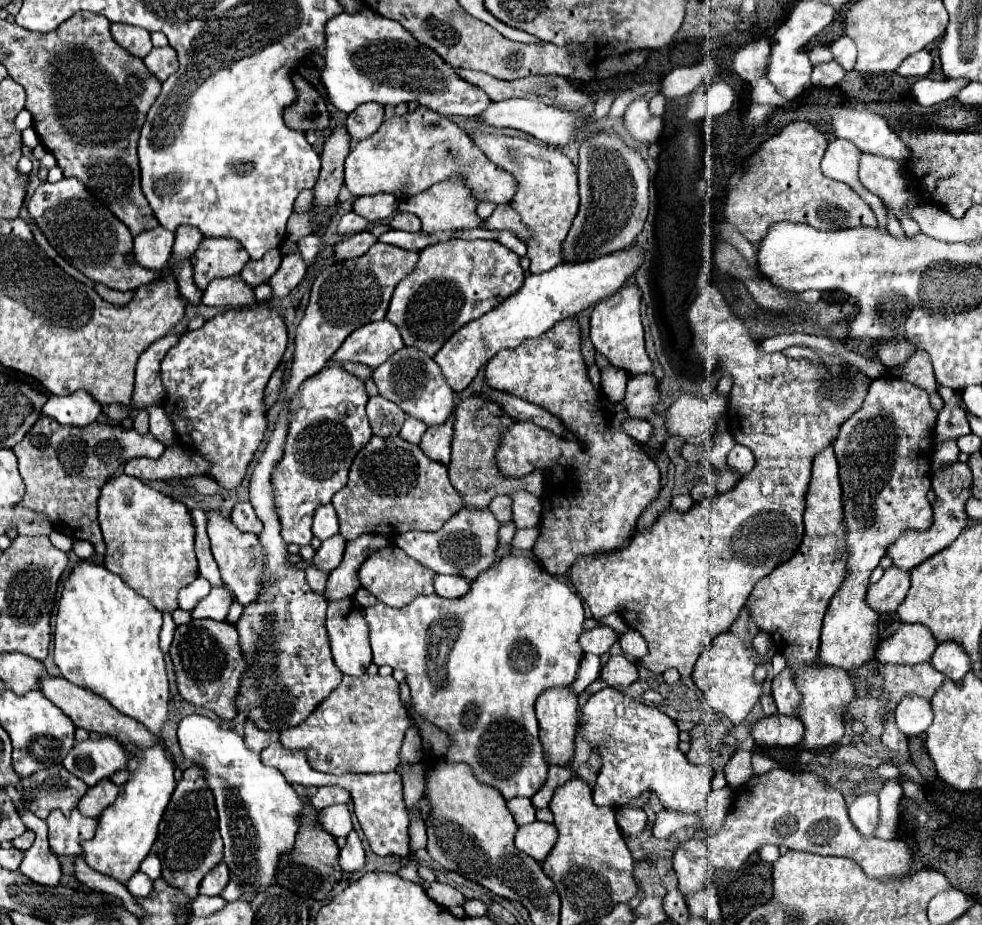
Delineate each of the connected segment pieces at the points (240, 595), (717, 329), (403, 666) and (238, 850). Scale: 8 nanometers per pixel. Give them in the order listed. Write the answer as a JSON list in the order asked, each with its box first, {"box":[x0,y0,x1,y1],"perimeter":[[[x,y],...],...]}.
[{"box":[205,510,263,604],"perimeter":[[[205,510],[207,518],[209,518],[209,526],[207,526],[207,534],[211,538],[211,550],[213,550],[213,558],[219,564],[219,572],[223,578],[223,584],[235,594],[239,604],[247,604],[253,602],[257,598],[259,586],[261,586],[261,568],[263,568],[263,550],[261,544],[257,540],[255,534],[249,532],[241,532],[233,526],[233,522],[229,518],[225,518],[219,510]]]},{"box":[569,286,873,676],"perimeter":[[[705,286],[705,290],[697,294],[687,310],[687,318],[693,333],[692,354],[705,373],[723,368],[733,376],[727,428],[737,444],[753,452],[755,466],[733,490],[695,502],[687,512],[667,508],[651,528],[633,534],[625,550],[597,558],[581,558],[569,574],[575,590],[579,588],[581,598],[589,604],[593,618],[617,612],[633,630],[643,634],[649,644],[649,654],[641,658],[641,662],[649,672],[663,674],[673,666],[681,676],[691,676],[697,658],[709,648],[715,636],[731,628],[753,586],[797,552],[803,538],[803,506],[811,480],[811,462],[825,446],[833,444],[841,424],[861,408],[873,382],[873,378],[859,374],[851,364],[813,364],[809,360],[787,358],[781,352],[759,352],[757,344],[747,336],[743,322],[731,314],[715,286]]]},{"box":[365,554,585,800],"perimeter":[[[509,554],[481,572],[461,598],[447,600],[437,594],[421,594],[403,608],[377,602],[365,608],[365,618],[371,626],[373,662],[407,672],[415,710],[451,736],[453,744],[445,760],[467,762],[477,780],[495,786],[505,800],[537,794],[547,780],[549,764],[543,758],[533,706],[545,688],[567,686],[577,678],[579,662],[585,654],[579,644],[579,636],[585,632],[585,614],[579,596],[545,572],[533,558]]]},{"box":[177,714,303,902],"perimeter":[[[187,714],[179,722],[177,736],[179,736],[183,758],[203,770],[203,778],[215,796],[215,808],[219,814],[219,832],[225,842],[225,864],[229,866],[229,872],[231,872],[231,880],[221,896],[225,902],[233,902],[239,898],[251,900],[259,890],[265,890],[273,882],[279,856],[293,848],[303,800],[277,770],[265,768],[261,764],[259,752],[249,750],[245,746],[243,736],[239,736],[235,730],[223,728],[213,718],[207,718],[201,714]]]}]

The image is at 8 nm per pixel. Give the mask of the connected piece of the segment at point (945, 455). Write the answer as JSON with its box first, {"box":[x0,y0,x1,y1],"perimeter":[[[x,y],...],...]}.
{"box":[933,440,959,470],"perimeter":[[[949,440],[949,442],[945,442],[945,444],[935,446],[935,454],[933,454],[933,470],[939,468],[939,466],[957,462],[957,456],[959,456],[959,448],[957,448],[955,440]]]}

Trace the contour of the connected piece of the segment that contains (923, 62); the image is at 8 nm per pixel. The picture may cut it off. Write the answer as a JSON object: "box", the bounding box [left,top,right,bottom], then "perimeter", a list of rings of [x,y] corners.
{"box":[897,50,931,76],"perimeter":[[[927,50],[915,52],[909,58],[905,58],[905,62],[901,62],[901,66],[897,68],[897,74],[901,76],[927,76],[931,70],[931,54]]]}

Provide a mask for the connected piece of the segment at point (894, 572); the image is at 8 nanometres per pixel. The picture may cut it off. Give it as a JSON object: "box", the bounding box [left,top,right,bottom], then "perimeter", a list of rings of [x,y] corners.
{"box":[865,566,909,612],"perimeter":[[[895,566],[885,570],[883,578],[869,586],[865,602],[869,602],[869,608],[875,612],[895,612],[897,606],[903,602],[905,594],[909,590],[909,572],[903,572]]]}

